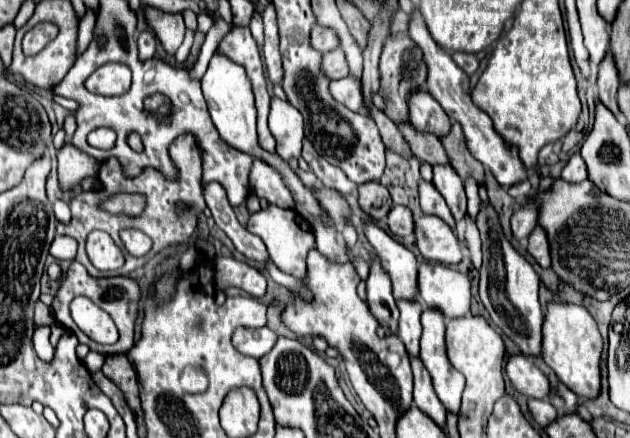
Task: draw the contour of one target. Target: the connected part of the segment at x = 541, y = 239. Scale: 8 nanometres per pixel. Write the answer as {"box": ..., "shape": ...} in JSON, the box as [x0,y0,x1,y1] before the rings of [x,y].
{"box":[528,228,550,268],"shape":[[[534,228],[530,238],[528,238],[528,254],[542,266],[542,268],[550,268],[550,250],[548,250],[548,242],[546,242],[546,234],[542,234],[542,230]]]}

